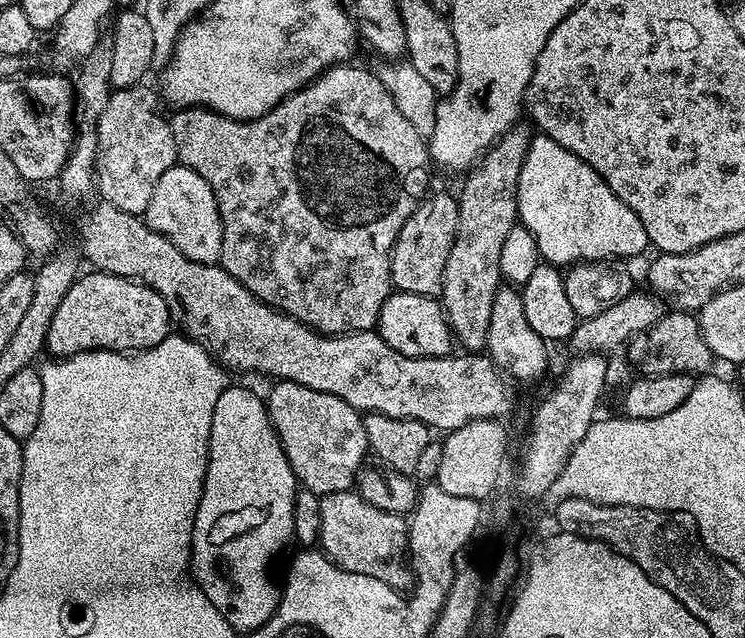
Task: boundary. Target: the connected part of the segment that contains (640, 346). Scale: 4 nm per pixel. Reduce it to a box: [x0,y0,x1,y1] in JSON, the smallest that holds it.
[626,310,714,378]

